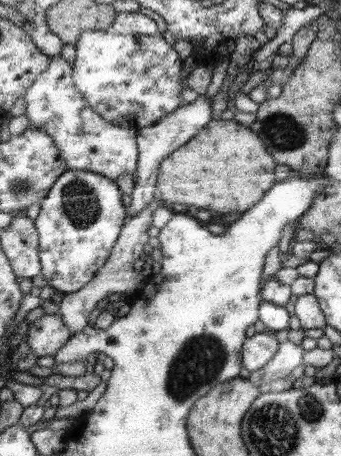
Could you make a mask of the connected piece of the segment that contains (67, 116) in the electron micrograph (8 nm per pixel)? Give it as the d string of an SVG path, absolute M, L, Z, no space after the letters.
M61 55L49 56L49 60L48 68L37 77L37 80L23 96L27 101L27 108L23 115L29 117L30 126L41 127L54 138L56 147L60 150L60 159L64 162L66 168L65 172L67 170L97 171L99 174L107 175L113 180L124 174L133 175L139 164L137 130L117 126L115 123L102 117L96 110L91 109L86 98L74 84L72 66L63 60Z

